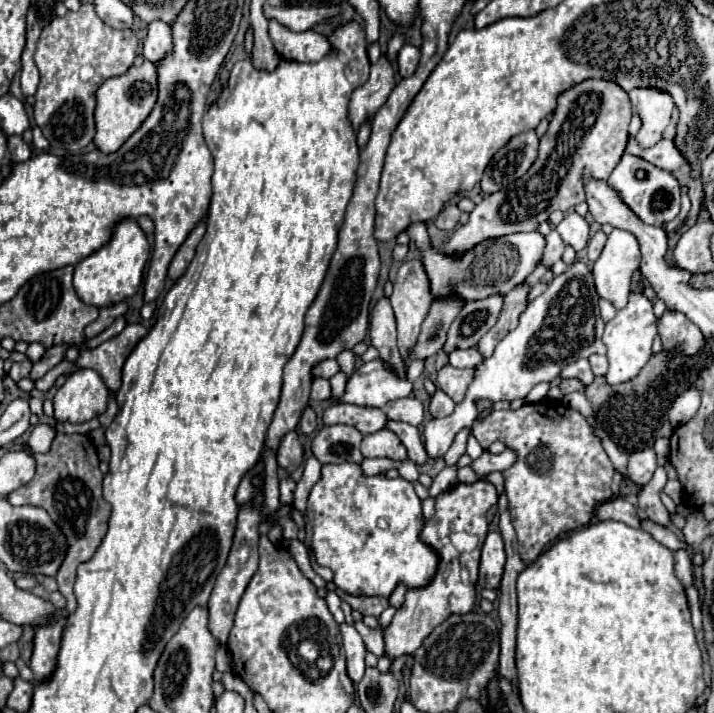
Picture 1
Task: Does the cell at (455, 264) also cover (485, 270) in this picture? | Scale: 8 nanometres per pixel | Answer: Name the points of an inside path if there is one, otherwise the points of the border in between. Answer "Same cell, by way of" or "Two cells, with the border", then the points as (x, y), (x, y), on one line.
Same cell, by way of (469, 277)

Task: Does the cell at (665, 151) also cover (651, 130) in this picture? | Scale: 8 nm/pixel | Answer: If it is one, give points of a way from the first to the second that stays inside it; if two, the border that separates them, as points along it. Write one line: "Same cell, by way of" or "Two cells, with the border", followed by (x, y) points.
Two cells, with the border (636, 136), (638, 143), (642, 145), (642, 147), (653, 147), (656, 143), (658, 143), (658, 141), (660, 141), (660, 139), (663, 138)

